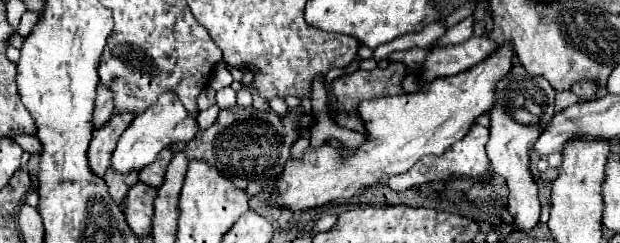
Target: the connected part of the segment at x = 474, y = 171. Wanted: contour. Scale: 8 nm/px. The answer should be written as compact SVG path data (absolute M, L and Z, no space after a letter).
M474 124L468 130L468 134L460 142L456 142L456 146L452 146L452 150L446 150L442 156L424 156L416 162L416 166L412 166L412 170L388 178L388 188L396 190L396 192L404 192L412 186L418 186L418 184L424 184L424 182L434 182L434 180L444 180L444 178L450 178L450 176L480 178L480 180L488 182L492 176L490 176L490 162L488 162L486 150L484 150L486 142L488 142L488 128L484 128L480 124Z

